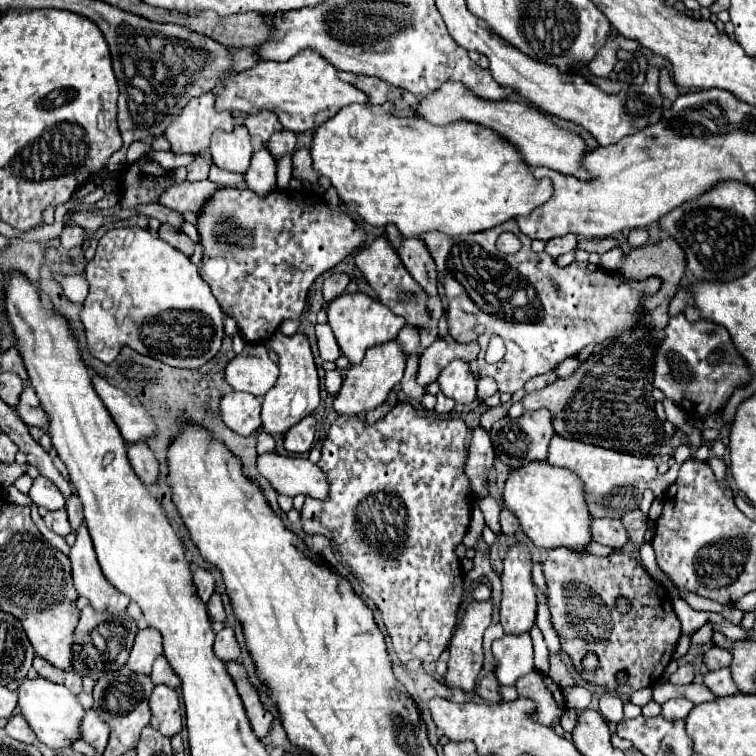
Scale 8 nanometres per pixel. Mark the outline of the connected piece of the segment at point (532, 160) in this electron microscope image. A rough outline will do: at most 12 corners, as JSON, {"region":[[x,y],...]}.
{"region":[[447,82],[421,98],[431,124],[465,120],[503,136],[529,166],[585,180],[583,138],[513,100]]}

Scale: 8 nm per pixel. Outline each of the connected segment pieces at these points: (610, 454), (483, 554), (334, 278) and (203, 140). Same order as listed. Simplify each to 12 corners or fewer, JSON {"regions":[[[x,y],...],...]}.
{"regions":[[[551,438],[547,462],[581,478],[591,518],[621,520],[647,488],[663,492],[651,458]],[[479,539],[471,580],[488,577],[492,600],[500,607],[502,585],[491,568],[490,548]],[[331,274],[323,282],[323,300],[329,304],[345,292],[347,274]],[[201,94],[165,130],[175,154],[201,154],[211,134],[235,128],[233,112]]]}

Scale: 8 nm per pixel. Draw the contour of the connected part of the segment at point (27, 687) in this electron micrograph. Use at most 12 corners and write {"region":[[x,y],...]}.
{"region":[[19,680],[19,710],[45,746],[79,738],[85,710],[65,686]]}

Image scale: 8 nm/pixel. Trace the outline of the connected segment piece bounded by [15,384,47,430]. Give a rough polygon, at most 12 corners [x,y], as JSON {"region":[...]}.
{"region":[[27,384],[15,412],[27,426],[47,430],[45,412]]}

